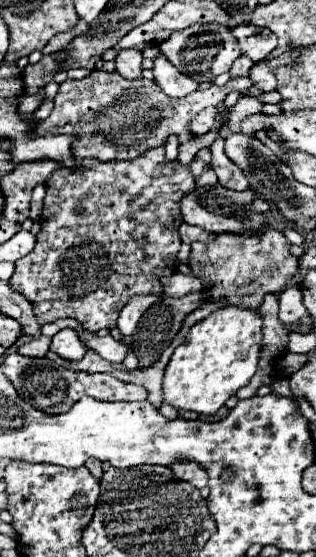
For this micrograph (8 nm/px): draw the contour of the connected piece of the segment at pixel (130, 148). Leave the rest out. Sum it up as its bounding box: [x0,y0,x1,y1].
[34,70,250,162]

